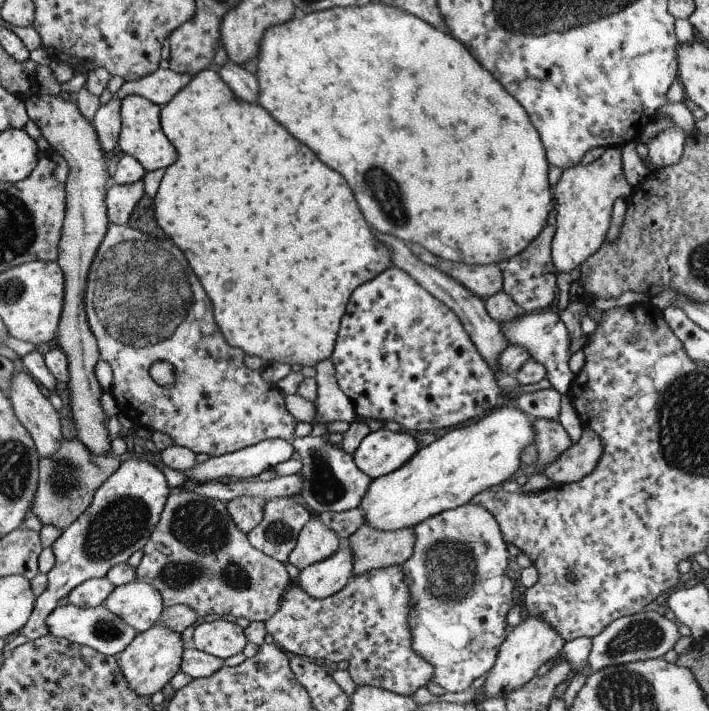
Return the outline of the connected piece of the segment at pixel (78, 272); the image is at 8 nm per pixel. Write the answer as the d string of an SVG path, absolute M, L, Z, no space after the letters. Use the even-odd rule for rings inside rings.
M37 91L24 100L24 107L28 119L36 124L43 138L63 158L70 170L64 185L66 209L56 260L64 278L64 297L54 343L65 353L68 362L67 385L71 392L70 406L76 438L91 454L106 455L113 448L113 443L108 442L107 429L103 426L103 412L99 406L99 396L103 390L101 382L94 375L94 366L99 360L98 348L86 321L83 299L91 261L109 225L104 203L104 194L110 184L105 166L107 156L102 153L94 128L80 115L73 98L63 94L43 95Z

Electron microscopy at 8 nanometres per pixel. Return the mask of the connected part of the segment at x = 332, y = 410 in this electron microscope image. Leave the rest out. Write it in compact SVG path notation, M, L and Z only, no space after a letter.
M323 359L314 364L316 374L316 398L312 402L315 413L310 424L309 435L314 437L326 436L329 434L325 429L327 422L343 420L352 423L356 416L352 409L350 400L339 390L337 386L333 364L329 359Z

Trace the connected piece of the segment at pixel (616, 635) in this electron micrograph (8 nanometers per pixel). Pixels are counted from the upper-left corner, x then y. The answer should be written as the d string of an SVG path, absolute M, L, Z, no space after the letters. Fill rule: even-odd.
M641 611L619 617L591 640L592 646L586 659L587 665L590 666L589 674L606 666L662 657L667 650L672 649L672 645L679 637L675 623L655 611Z

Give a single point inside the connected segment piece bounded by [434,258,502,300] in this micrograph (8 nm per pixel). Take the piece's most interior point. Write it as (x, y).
(483, 281)

